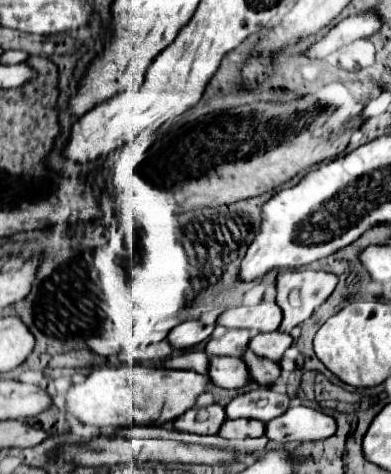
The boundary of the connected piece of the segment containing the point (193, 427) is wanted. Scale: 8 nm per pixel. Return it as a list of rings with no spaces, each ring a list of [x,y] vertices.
[[[220,404],[210,406],[194,406],[180,418],[172,422],[172,428],[178,432],[192,432],[192,434],[218,434],[218,428],[226,420],[226,412]]]

